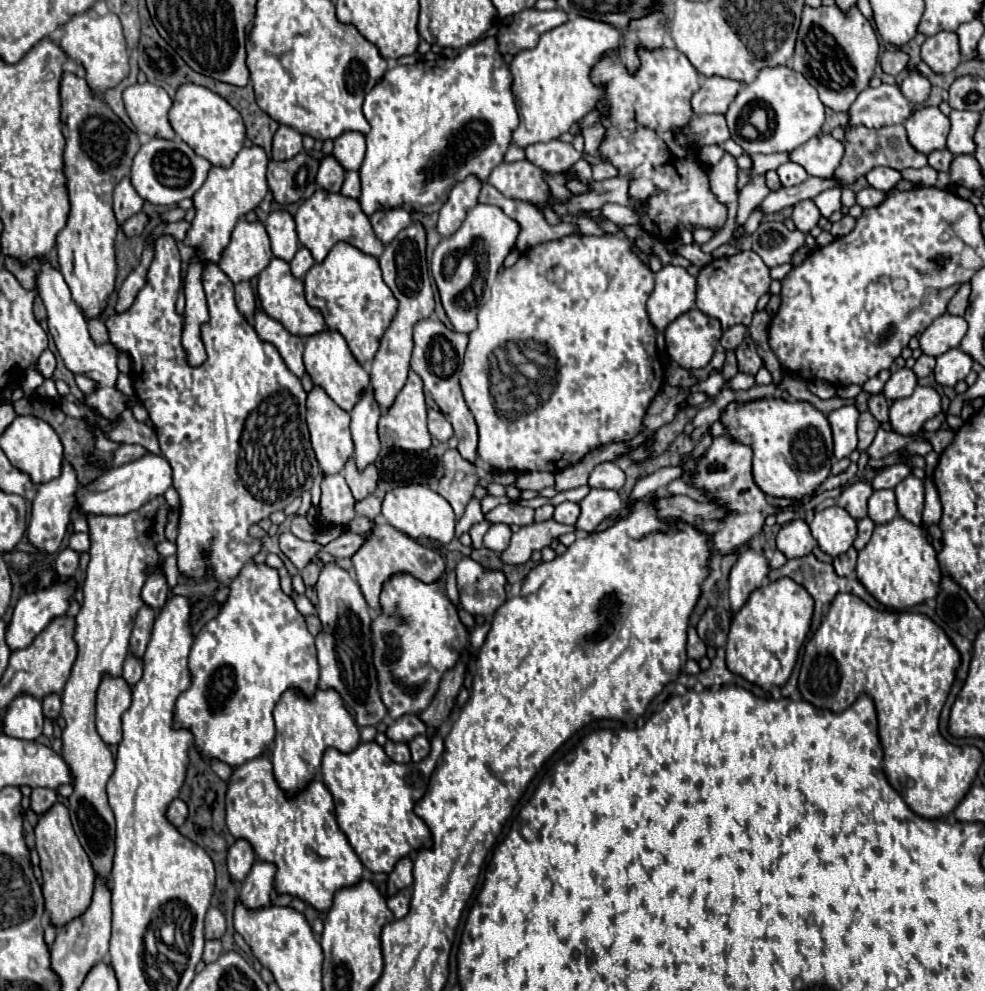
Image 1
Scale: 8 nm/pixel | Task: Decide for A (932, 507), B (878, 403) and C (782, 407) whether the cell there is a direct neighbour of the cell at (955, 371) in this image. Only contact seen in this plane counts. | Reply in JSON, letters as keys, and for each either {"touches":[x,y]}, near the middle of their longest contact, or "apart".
{"A":"apart","B":"apart","C":"apart"}

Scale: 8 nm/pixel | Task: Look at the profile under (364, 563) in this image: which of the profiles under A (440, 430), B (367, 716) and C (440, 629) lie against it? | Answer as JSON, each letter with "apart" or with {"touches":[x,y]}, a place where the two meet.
{"A":"apart","B":{"touches":[361,591]},"C":{"touches":[397,572]}}

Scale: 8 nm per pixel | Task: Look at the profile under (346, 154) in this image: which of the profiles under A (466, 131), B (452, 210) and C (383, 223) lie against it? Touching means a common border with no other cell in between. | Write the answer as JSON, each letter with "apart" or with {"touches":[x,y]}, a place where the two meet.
{"A":{"touches":[364,153]},"B":"apart","C":"apart"}

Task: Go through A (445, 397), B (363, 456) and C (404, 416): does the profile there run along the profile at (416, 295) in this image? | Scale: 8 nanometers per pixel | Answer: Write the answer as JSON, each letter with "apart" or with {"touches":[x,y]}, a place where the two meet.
{"A":{"touches":[413,338]},"B":{"touches":[375,399]},"C":{"touches":[398,391]}}

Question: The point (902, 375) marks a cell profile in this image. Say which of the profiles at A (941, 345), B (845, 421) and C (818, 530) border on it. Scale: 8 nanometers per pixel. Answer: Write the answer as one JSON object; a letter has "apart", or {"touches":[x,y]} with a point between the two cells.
{"A":"apart","B":"apart","C":"apart"}

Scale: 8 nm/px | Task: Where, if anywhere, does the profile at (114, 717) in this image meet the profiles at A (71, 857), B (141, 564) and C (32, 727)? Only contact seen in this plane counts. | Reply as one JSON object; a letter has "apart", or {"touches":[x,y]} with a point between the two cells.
{"A":"apart","B":{"touches":[95,706]},"C":"apart"}

